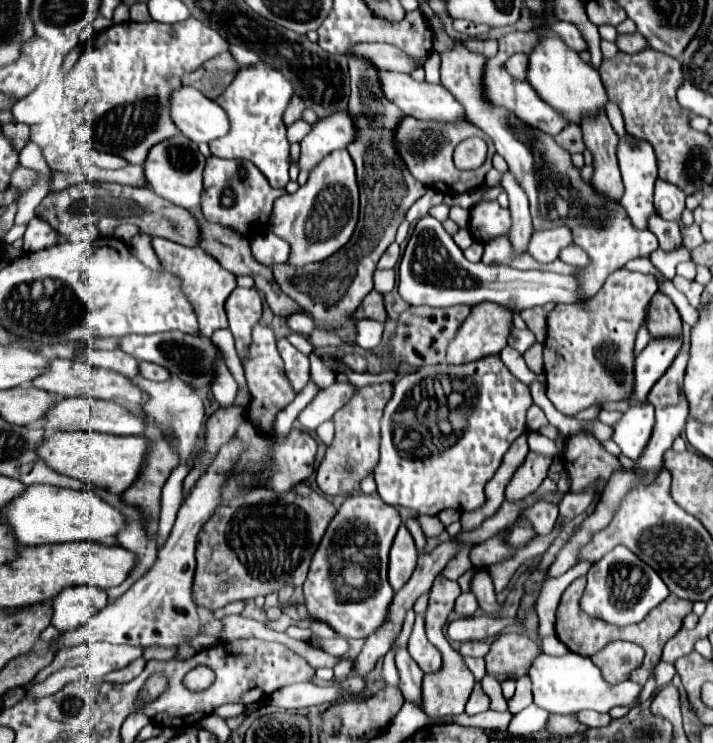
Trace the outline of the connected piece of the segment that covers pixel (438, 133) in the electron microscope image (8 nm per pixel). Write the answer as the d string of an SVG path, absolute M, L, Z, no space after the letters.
M404 117L402 119L402 127L398 127L398 139L396 139L396 147L398 147L398 153L402 155L402 159L406 161L406 165L410 167L410 173L422 181L426 187L434 187L442 193L448 193L448 187L454 191L454 193L464 193L468 189L476 189L480 185L484 185L484 177L486 173L492 169L492 155L494 155L494 145L492 143L486 143L488 145L488 157L484 161L482 167L478 169L472 169L472 171L460 171L454 167L452 163L452 153L456 149L456 145L468 137L480 137L484 139L482 131L478 131L474 125L470 125L470 121L462 123L462 127L438 127L436 123L422 123L418 119L410 119L410 117Z

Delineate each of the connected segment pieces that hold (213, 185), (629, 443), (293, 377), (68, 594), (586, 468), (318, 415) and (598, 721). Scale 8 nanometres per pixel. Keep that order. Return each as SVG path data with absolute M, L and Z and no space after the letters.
M208 157L204 169L204 193L202 193L202 215L210 223L230 227L242 235L248 235L258 225L268 225L274 201L284 195L284 189L270 187L268 179L250 161Z
M646 401L642 405L630 407L622 415L622 419L614 425L612 439L620 447L622 455L636 461L650 439L652 427L654 427L654 407L652 403Z
M278 339L278 351L286 365L286 377L296 393L300 393L310 381L310 363L308 357L302 355L296 347L288 343L288 339Z
M70 587L62 591L62 595L56 595L52 607L54 627L60 631L78 629L106 607L106 591L98 591L96 587Z
M586 433L568 437L562 463L570 475L572 491L580 491L582 487L586 487L586 483L594 483L594 479L598 477L606 485L608 473L614 473L618 467L616 457L604 451L600 443Z
M334 383L328 389L320 389L316 397L306 405L306 409L298 415L298 427L302 431L312 433L318 425L324 421L330 421L338 409L342 409L348 399L354 395L352 387L346 387L346 383Z
M580 711L578 719L588 727L606 727L612 721L608 713L596 713L596 711Z

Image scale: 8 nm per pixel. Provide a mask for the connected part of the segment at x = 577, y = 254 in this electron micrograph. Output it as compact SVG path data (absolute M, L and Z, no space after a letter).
M568 245L560 251L560 259L568 265L584 265L588 259L586 259L586 253L580 249L580 247L574 247L574 245Z

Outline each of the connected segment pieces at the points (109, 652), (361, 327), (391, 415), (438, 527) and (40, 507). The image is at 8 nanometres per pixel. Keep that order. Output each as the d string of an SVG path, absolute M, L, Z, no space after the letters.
M90 643L88 655L82 667L90 677L102 677L110 671L126 667L130 661L142 655L142 647L132 645L110 645L110 643Z
M362 319L356 323L356 343L364 349L376 349L382 341L382 333L384 333L384 327L378 321Z
M490 355L484 359L478 359L474 363L466 363L462 367L450 367L446 363L432 365L432 367L420 367L416 373L406 375L398 381L394 387L394 395L386 405L384 419L382 419L382 443L380 443L380 463L374 469L374 479L378 485L378 495L392 507L404 507L410 509L414 515L438 515L442 509L456 509L456 511L476 511L482 507L484 499L484 485L494 477L496 469L502 463L502 441L516 441L526 431L526 411L532 405L532 395L528 385L524 385L520 379L516 379L510 369L502 363L500 355Z
M418 517L418 523L422 525L422 531L426 537L438 537L444 531L438 517Z
M38 485L28 487L16 503L10 503L6 507L4 525L8 525L12 529L12 535L28 547L70 541L98 541L110 545L116 543L116 535L128 525L128 517L92 491Z

